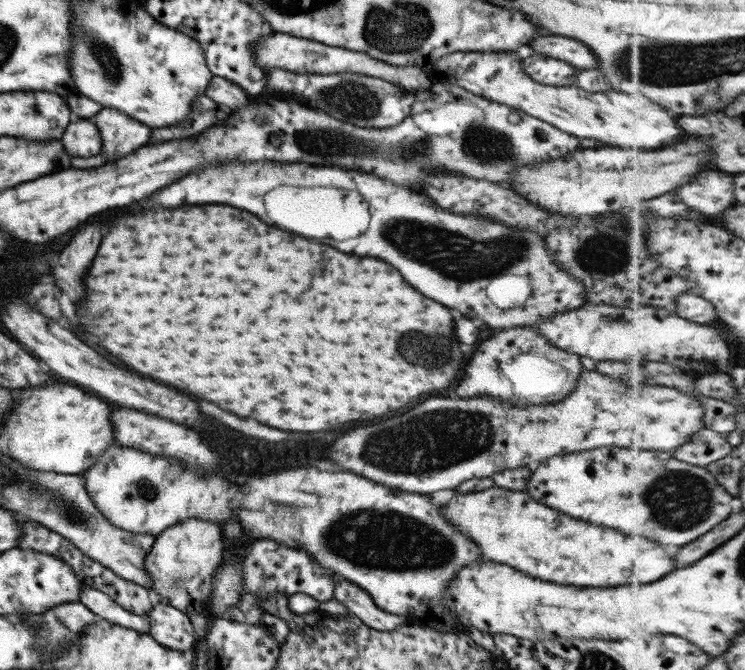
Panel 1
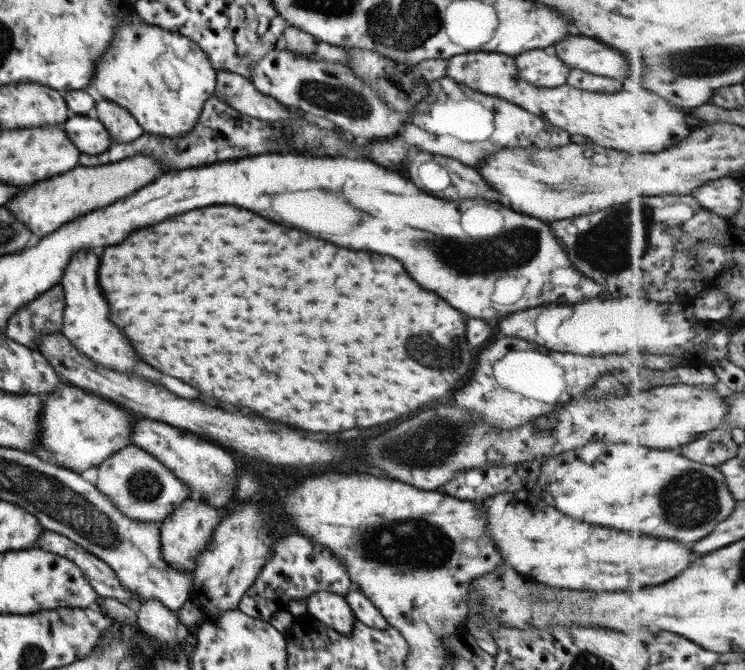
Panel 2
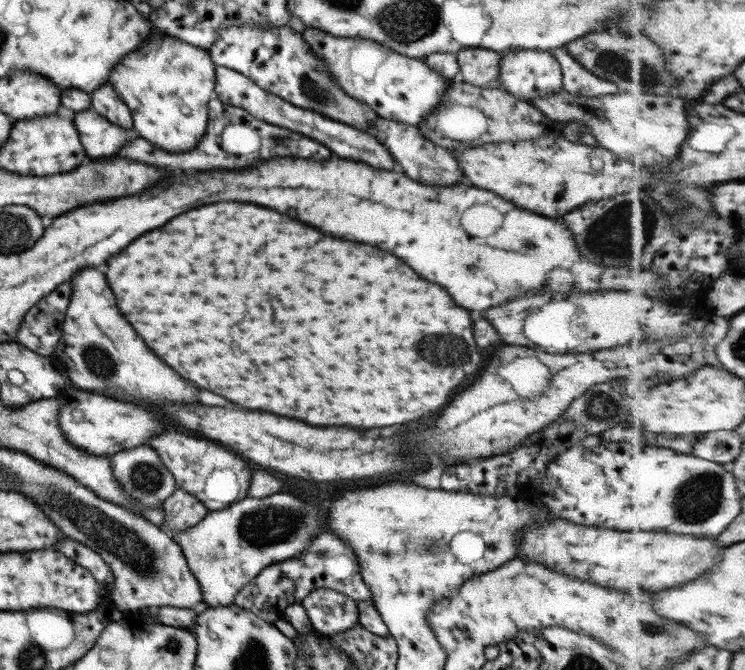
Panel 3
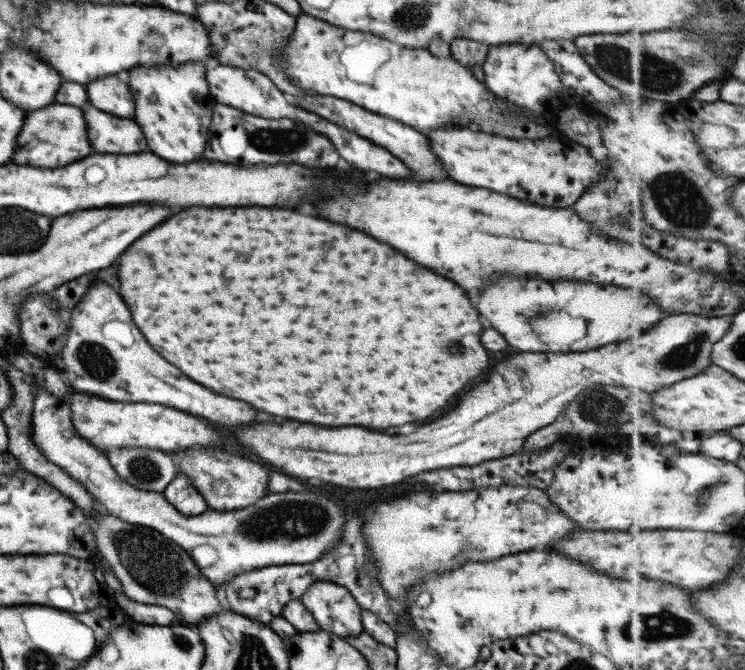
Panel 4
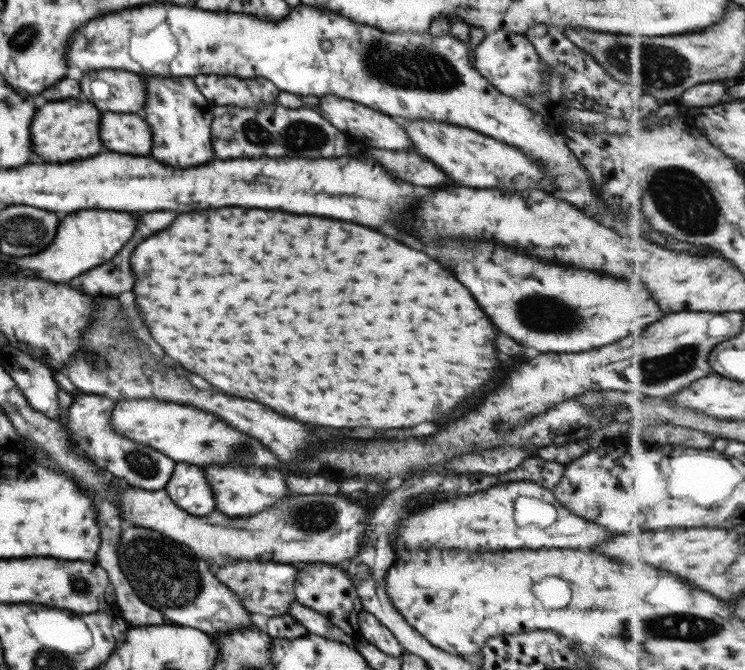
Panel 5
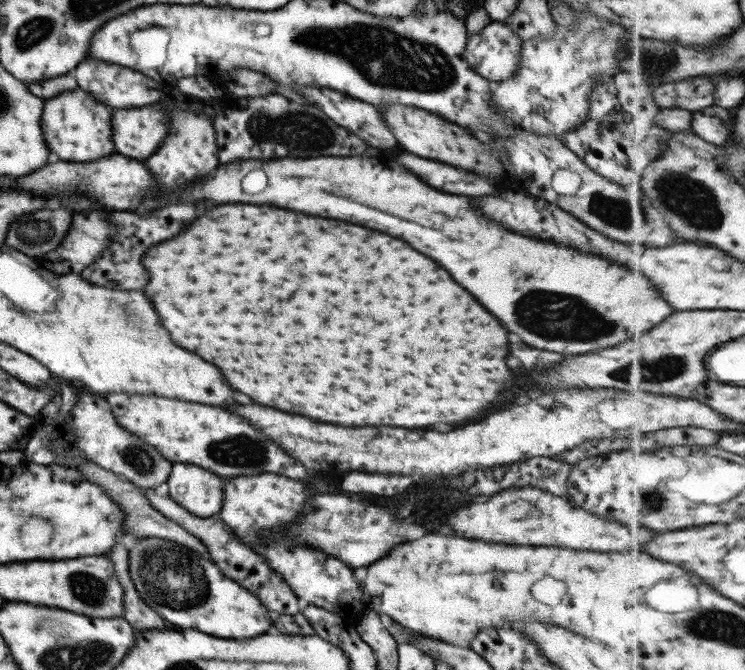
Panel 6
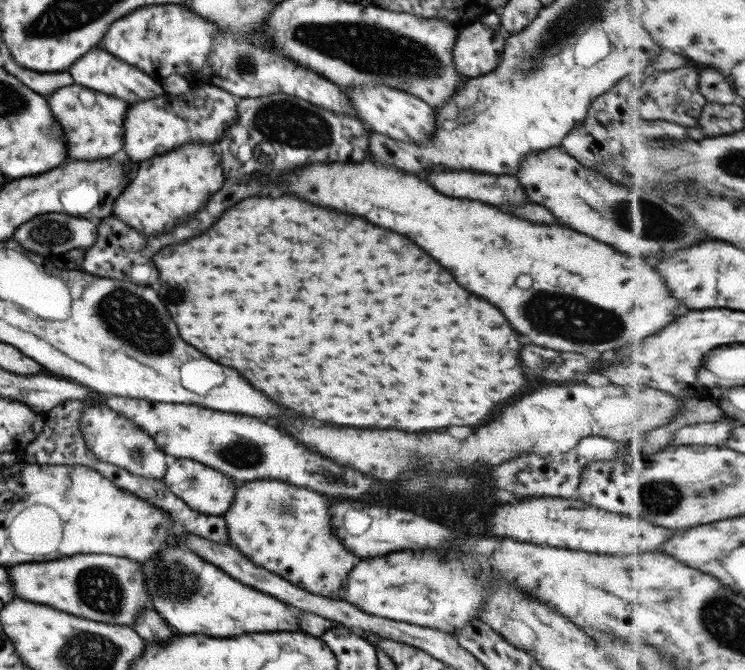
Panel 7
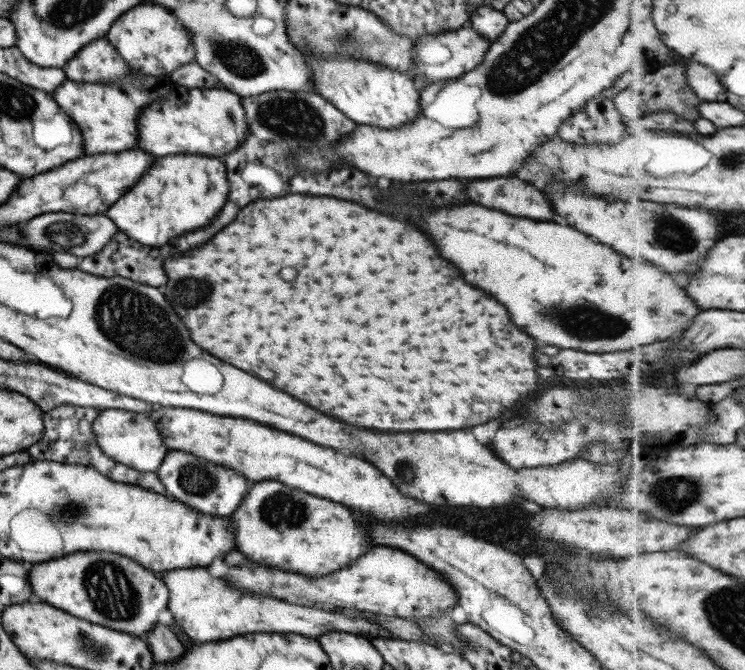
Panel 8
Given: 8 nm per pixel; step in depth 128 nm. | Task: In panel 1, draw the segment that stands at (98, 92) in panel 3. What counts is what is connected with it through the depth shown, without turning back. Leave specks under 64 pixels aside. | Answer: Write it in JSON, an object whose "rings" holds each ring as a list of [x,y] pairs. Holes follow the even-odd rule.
{"rings":[[[101,108],[93,120],[101,136],[103,158],[121,158],[149,140],[150,128],[146,124],[131,120],[115,109]]]}

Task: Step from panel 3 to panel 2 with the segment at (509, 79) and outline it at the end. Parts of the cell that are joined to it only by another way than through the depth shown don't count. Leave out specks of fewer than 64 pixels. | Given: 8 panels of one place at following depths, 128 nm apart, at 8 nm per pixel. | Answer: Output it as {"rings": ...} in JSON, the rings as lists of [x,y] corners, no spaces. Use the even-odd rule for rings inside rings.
{"rings":[[[531,49],[513,56],[517,76],[536,87],[555,88],[566,83],[568,66],[557,56],[545,54],[543,49]]]}

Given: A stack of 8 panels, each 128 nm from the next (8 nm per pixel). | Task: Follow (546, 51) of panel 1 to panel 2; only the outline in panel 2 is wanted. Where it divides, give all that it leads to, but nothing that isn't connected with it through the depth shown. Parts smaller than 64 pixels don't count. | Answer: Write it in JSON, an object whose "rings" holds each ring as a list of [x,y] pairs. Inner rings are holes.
{"rings":[[[575,33],[553,44],[555,56],[569,68],[625,82],[633,78],[633,65],[639,65],[641,78],[642,64],[629,63],[619,50],[615,50],[598,40]]]}

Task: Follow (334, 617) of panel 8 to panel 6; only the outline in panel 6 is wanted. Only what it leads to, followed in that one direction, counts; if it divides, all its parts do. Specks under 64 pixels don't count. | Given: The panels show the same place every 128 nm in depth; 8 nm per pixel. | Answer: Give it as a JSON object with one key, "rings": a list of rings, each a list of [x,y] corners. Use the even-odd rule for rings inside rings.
{"rings":[[[159,538],[127,541],[127,546],[128,577],[135,591],[168,626],[193,628],[220,639],[250,639],[272,631],[275,614],[191,548]]]}

